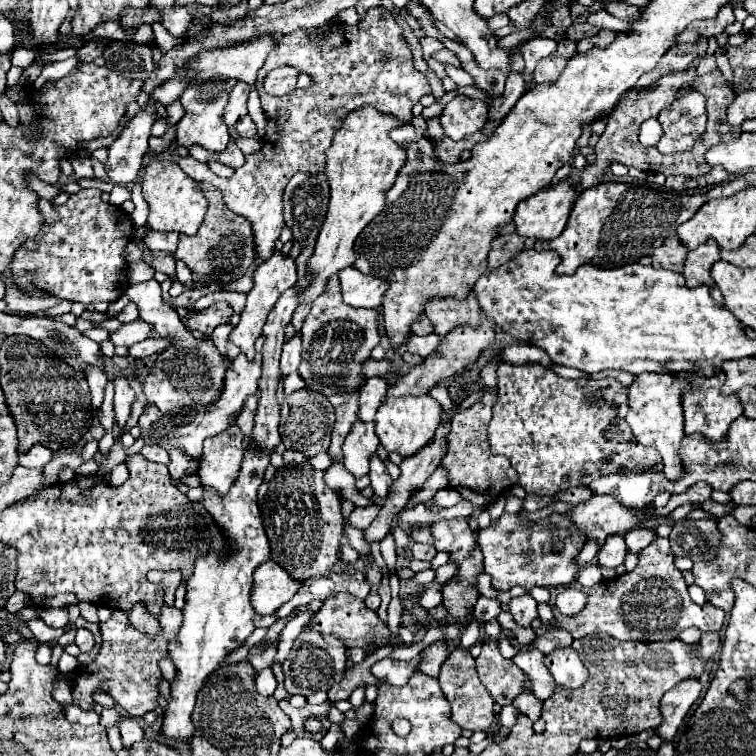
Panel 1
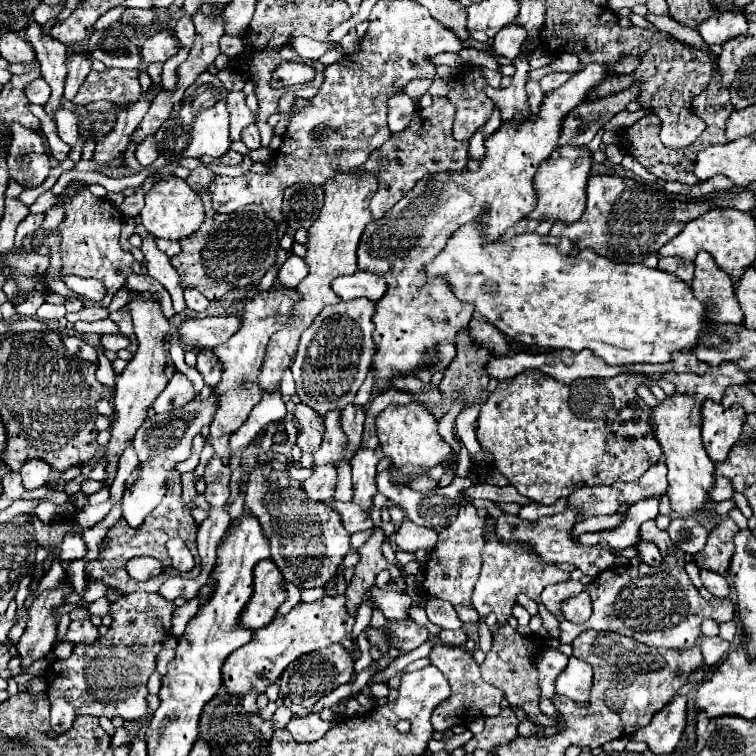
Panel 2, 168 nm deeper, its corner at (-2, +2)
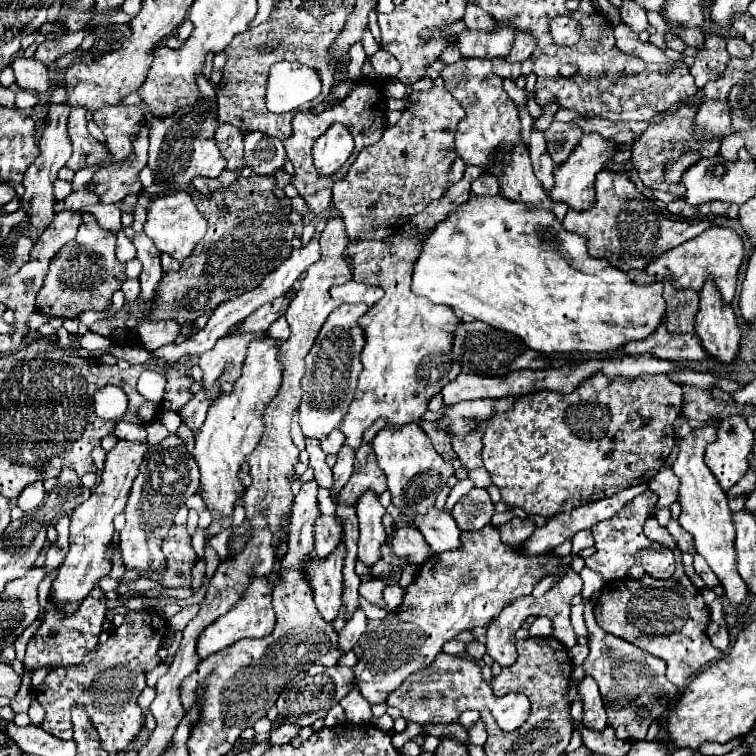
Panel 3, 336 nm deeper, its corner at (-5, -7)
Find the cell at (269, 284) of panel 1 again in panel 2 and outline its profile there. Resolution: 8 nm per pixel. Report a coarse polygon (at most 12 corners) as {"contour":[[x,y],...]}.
{"contour":[[276,278],[244,302],[238,332],[214,348],[224,374],[210,444],[228,462],[230,434],[258,400],[248,392],[296,288]]}

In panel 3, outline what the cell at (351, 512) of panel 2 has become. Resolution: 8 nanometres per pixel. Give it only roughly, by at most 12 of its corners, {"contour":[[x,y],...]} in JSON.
{"contour":[[335,517],[315,521],[315,553],[327,557],[343,537]]}

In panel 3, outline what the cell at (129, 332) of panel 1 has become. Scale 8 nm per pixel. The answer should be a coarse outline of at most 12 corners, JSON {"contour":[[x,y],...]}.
{"contour":[[87,331],[75,335],[79,347],[87,351],[109,349],[113,341]]}

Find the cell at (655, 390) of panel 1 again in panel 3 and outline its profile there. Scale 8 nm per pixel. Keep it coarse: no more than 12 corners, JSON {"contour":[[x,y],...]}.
{"contour":[[717,423],[683,437],[673,471],[681,527],[737,607],[737,571],[727,495],[703,461]]}

